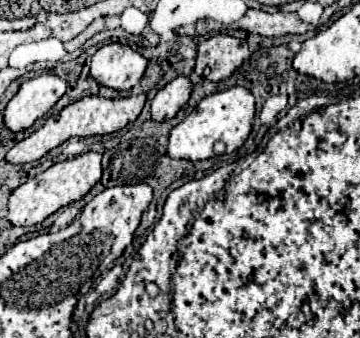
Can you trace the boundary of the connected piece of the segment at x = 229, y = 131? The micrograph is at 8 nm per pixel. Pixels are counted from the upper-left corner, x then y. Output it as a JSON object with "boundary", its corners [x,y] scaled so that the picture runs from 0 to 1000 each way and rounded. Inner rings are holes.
{"boundary":[[[650,251],[622,269],[600,269],[567,287],[544,322],[472,388],[467,423],[467,464],[478,470],[522,470],[522,476],[561,476],[594,464],[594,423],[617,417],[628,429],[628,453],[656,447],[678,429],[700,388],[706,358],[706,281],[667,251]]]}

